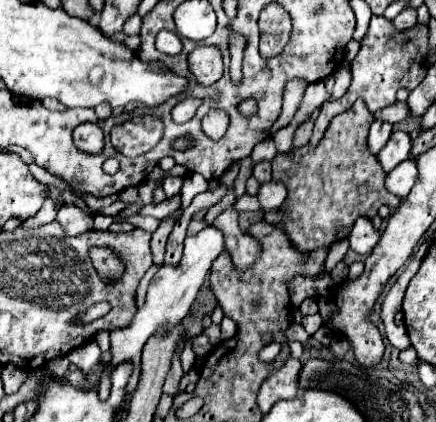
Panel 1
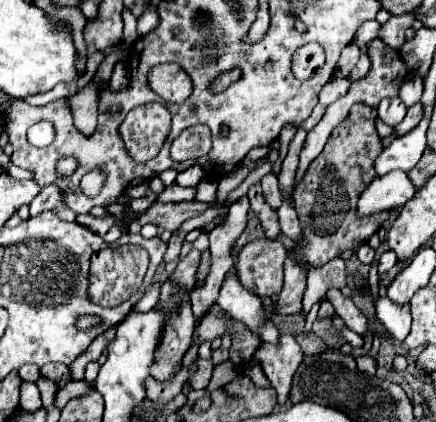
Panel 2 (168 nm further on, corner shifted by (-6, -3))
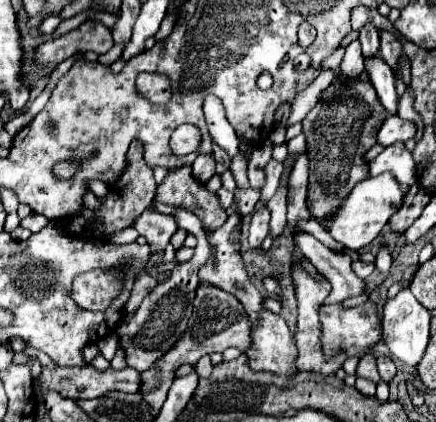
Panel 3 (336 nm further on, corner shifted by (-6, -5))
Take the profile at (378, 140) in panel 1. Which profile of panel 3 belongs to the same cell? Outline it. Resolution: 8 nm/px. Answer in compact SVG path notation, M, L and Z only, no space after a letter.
M376 54L374 58L364 58L364 68L370 76L370 82L374 82L374 88L378 92L382 106L390 114L396 114L398 96L396 96L396 80L394 80L392 68L380 58L380 54Z

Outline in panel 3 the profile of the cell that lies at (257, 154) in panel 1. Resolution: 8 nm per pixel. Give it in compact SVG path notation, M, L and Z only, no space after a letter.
M154 200L153 208L160 210L162 214L168 214L172 218L176 218L178 226L182 226L184 230L188 230L190 234L194 234L198 238L198 246L196 246L196 252L192 256L192 260L184 262L184 264L178 264L174 266L170 278L166 282L160 282L156 284L148 294L146 298L142 300L142 304L138 306L136 314L132 316L132 320L128 322L120 322L118 324L118 338L120 338L120 346L126 354L126 364L130 368L136 368L138 372L144 372L146 368L150 368L158 358L162 358L162 354L166 354L174 344L176 340L182 336L182 332L186 330L186 322L190 318L190 312L192 312L192 300L194 300L194 294L196 294L196 286L198 286L198 268L202 264L206 264L208 260L208 244L206 244L206 234L202 232L202 222L198 222L198 218L194 214L190 214L188 210L182 210L182 208L174 208L170 204L164 204L164 202L158 202Z

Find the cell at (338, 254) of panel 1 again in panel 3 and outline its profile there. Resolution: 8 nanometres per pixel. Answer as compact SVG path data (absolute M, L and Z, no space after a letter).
M302 220L298 223L298 228L312 234L316 239L333 251L342 252L345 249L342 244L336 242L336 240L330 236L329 232L323 229L317 220Z

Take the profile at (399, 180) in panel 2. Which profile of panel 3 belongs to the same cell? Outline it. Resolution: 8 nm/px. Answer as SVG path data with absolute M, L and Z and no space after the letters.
M380 174L376 178L366 178L354 186L354 190L348 194L346 202L326 218L324 228L330 232L330 236L344 244L348 250L360 250L368 246L388 224L390 216L400 208L402 204L402 188L390 174Z

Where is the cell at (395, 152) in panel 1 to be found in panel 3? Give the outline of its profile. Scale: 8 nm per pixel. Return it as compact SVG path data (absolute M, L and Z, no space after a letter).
M394 142L386 146L370 164L370 176L378 176L388 172L396 178L402 188L408 188L416 182L416 164L412 154L404 148L402 142Z

